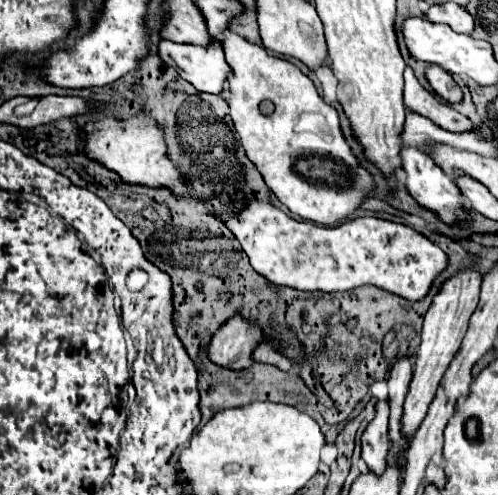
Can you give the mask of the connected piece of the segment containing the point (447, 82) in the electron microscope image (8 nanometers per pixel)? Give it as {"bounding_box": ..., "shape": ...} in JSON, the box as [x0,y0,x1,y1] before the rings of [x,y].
{"bounding_box":[424,65,462,103],"shape":[[[430,65],[430,67],[424,71],[424,75],[426,75],[430,87],[434,89],[434,93],[440,95],[444,101],[448,101],[448,103],[458,103],[458,101],[462,99],[460,87],[454,83],[454,79],[452,79],[446,71],[438,69],[436,65]]]}

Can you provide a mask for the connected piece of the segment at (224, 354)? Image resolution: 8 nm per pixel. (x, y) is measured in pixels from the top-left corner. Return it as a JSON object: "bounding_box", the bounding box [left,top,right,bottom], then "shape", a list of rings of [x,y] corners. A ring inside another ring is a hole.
{"bounding_box":[208,315,262,371],"shape":[[[234,315],[228,323],[224,323],[208,343],[208,359],[214,365],[228,367],[234,371],[248,369],[252,365],[252,349],[260,343],[262,331]]]}

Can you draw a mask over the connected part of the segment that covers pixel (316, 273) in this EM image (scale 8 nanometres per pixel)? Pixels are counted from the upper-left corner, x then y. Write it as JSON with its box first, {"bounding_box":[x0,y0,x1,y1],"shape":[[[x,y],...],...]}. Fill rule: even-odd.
{"bounding_box":[220,197,446,301],"shape":[[[246,197],[242,209],[236,209],[234,215],[220,215],[220,221],[240,241],[256,273],[260,273],[274,285],[292,287],[298,291],[336,293],[370,283],[408,301],[420,301],[428,295],[434,279],[446,269],[446,253],[432,241],[428,241],[424,235],[416,233],[412,227],[376,217],[358,217],[352,221],[344,221],[336,227],[326,227],[316,225],[312,221],[296,221],[268,201],[256,201]]]}

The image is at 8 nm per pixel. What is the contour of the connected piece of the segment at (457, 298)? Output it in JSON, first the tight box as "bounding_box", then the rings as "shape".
{"bounding_box":[402,271,482,437],"shape":[[[462,271],[450,281],[446,281],[440,289],[440,293],[434,297],[432,307],[428,309],[424,317],[424,329],[422,329],[422,343],[416,353],[416,363],[414,363],[414,377],[410,383],[410,391],[404,401],[404,419],[402,419],[402,429],[410,433],[410,437],[416,433],[418,425],[426,417],[426,409],[430,401],[434,399],[436,387],[446,371],[446,365],[452,361],[454,351],[458,351],[462,337],[468,327],[468,319],[476,309],[478,303],[478,289],[480,289],[482,277],[478,271]]]}

